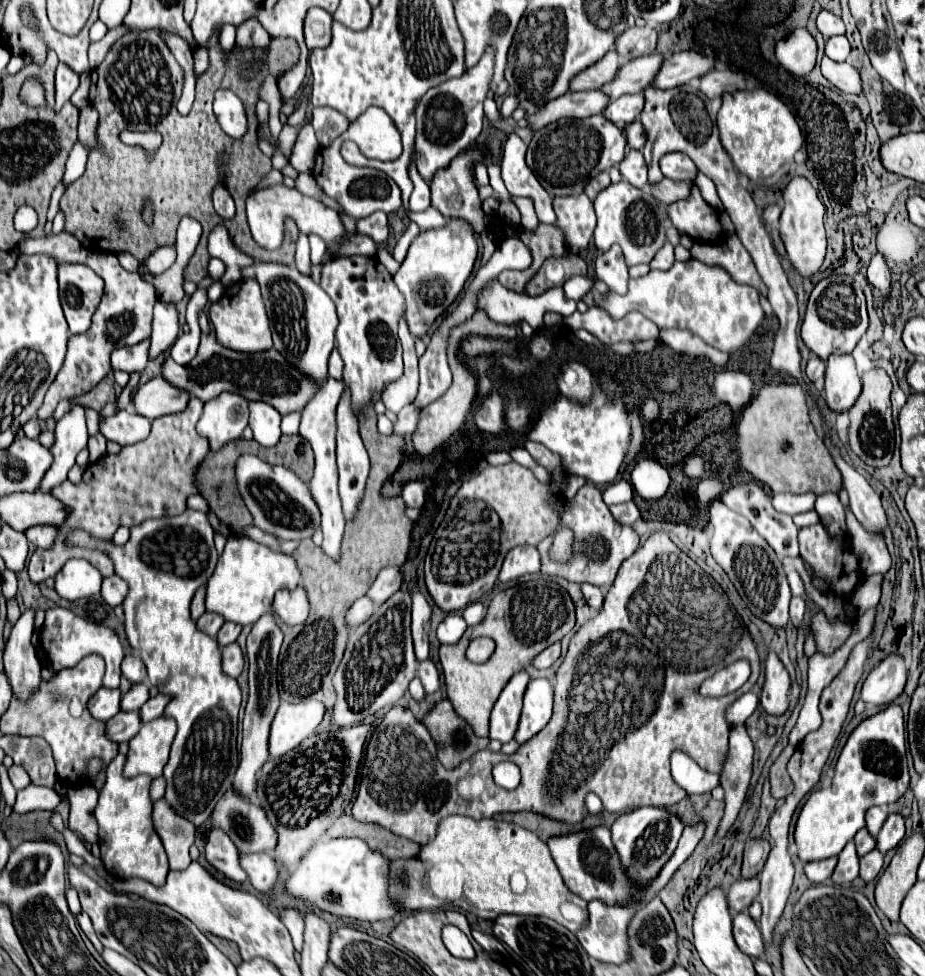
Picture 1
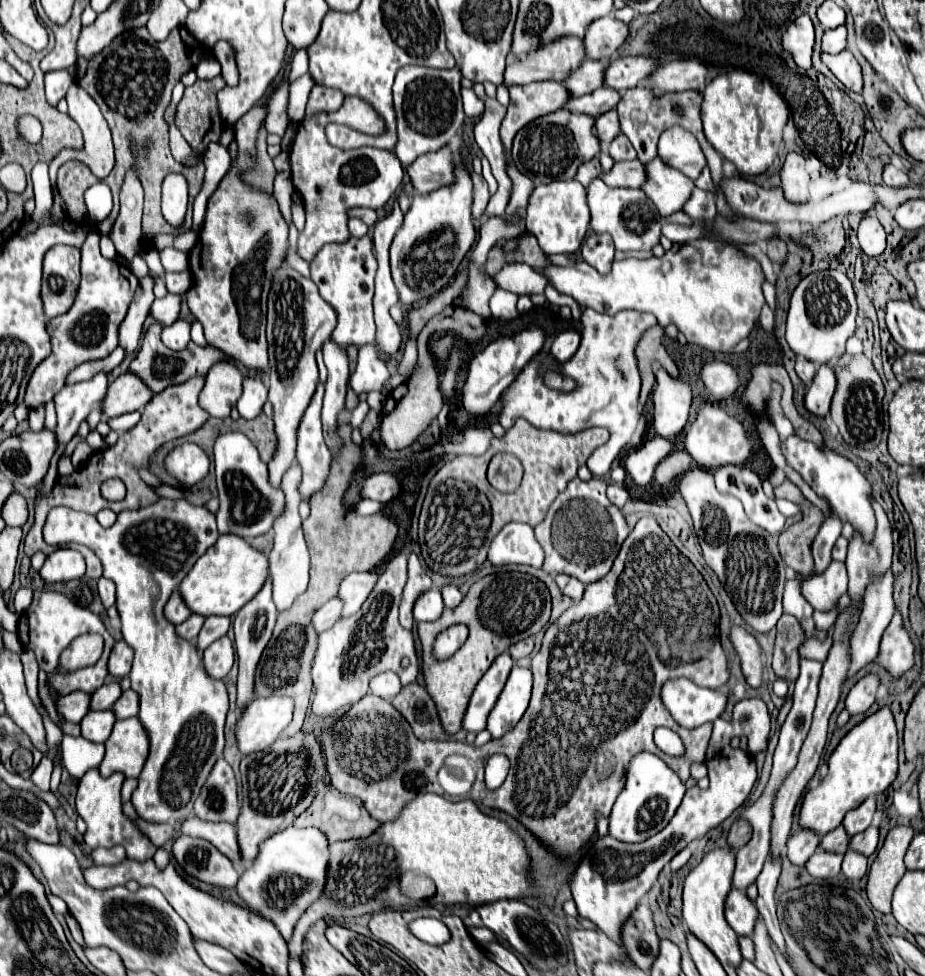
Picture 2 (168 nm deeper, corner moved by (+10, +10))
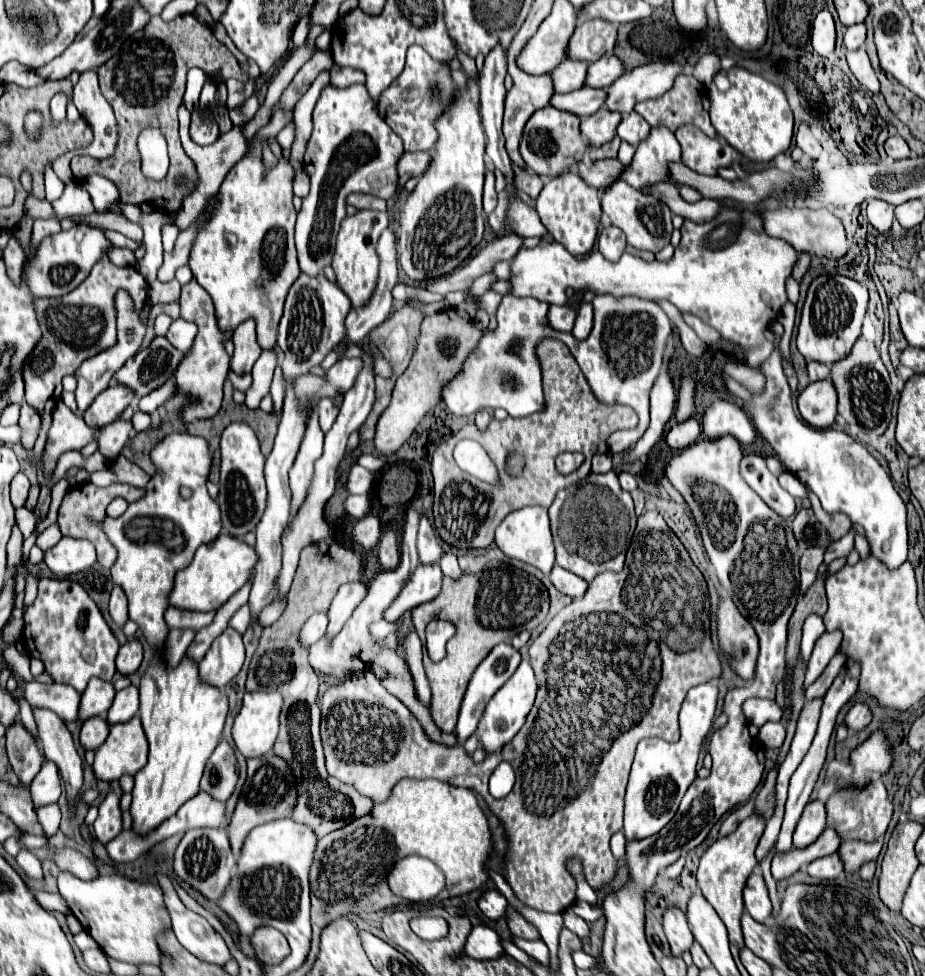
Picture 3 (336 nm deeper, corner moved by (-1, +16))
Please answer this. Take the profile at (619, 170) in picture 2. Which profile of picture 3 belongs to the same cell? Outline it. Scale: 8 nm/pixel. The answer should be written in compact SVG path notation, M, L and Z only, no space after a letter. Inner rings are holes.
M618 158L614 160L598 160L592 164L592 168L588 170L584 164L580 164L580 176L584 178L584 182L588 182L594 188L604 188L608 184L612 184L614 180L620 178L620 174L626 170L628 166L622 164Z

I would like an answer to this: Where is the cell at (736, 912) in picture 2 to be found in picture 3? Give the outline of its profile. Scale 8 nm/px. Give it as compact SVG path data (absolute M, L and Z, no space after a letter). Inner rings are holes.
M752 874L746 882L744 908L756 922L766 922L770 918L772 904L770 904L770 898L768 898L766 884L764 884L762 876L758 876L758 874Z

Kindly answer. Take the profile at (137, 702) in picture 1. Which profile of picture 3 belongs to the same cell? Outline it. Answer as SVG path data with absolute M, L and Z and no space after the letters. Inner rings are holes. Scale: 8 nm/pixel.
M92 678L88 688L82 694L80 720L92 718L92 716L104 716L108 712L108 706L112 706L114 696L116 696L116 690L114 690L112 682Z

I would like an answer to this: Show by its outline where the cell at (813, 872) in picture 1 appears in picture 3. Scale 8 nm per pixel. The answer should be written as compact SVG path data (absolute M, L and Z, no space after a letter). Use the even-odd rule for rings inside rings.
M820 800L808 802L794 832L794 848L808 848L826 830L826 806Z

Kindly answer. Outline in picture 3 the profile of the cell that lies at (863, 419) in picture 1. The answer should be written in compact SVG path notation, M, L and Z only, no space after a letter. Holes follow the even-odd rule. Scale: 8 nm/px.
M858 338L852 352L832 366L830 376L838 392L838 414L842 414L850 426L858 426L870 438L882 436L890 424L890 414L886 412L890 376L876 346L866 338Z

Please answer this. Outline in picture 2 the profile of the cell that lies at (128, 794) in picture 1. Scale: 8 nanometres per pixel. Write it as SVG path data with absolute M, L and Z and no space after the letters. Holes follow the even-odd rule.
M93 768L89 770L81 780L79 780L79 792L77 792L77 814L87 822L87 832L83 834L83 840L89 848L113 848L113 846L123 846L127 850L129 860L147 860L153 858L155 846L147 836L139 832L139 828L125 818L121 812L121 784L123 784L121 774L113 774L109 778L101 778L99 770Z

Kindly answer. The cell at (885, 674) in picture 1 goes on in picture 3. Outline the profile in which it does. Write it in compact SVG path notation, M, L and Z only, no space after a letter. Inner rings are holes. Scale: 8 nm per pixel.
M858 702L850 708L848 716L846 716L846 726L852 730L862 730L864 726L868 726L872 720L872 710L866 702Z

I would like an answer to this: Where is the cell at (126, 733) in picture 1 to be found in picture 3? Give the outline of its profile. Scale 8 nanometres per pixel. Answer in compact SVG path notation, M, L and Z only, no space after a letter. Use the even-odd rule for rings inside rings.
M92 716L88 720L84 720L82 724L82 732L80 732L80 742L86 750L96 750L104 744L106 736L110 732L110 724L106 722L106 718L100 716Z

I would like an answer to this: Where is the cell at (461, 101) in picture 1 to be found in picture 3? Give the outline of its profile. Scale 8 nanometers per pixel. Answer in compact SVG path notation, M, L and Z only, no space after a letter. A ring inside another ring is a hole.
M412 46L406 56L404 72L384 90L384 96L380 96L378 112L384 122L402 138L406 152L432 150L438 140L436 120L454 104L456 94L458 86L450 76L450 66L434 60L420 46Z

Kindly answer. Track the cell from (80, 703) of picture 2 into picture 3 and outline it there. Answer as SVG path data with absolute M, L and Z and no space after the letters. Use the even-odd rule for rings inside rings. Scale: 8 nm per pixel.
M32 680L32 682L26 682L22 688L18 688L14 692L14 698L18 698L20 694L26 696L30 706L48 708L66 722L78 720L82 694L76 692L72 686L66 686L66 684L50 684L48 686L48 684L40 684L40 682Z

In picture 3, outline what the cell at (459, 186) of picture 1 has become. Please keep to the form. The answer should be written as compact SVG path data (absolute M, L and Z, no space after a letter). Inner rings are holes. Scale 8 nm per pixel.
M406 152L400 158L400 188L410 180L412 176L422 176L430 166L430 154L428 152Z

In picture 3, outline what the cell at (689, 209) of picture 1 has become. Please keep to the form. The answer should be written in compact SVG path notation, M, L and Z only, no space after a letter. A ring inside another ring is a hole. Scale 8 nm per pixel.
M652 128L648 140L638 144L628 172L620 178L640 190L658 182L676 184L670 174L670 164L674 162L682 162L682 148L674 134L668 132L668 128Z

